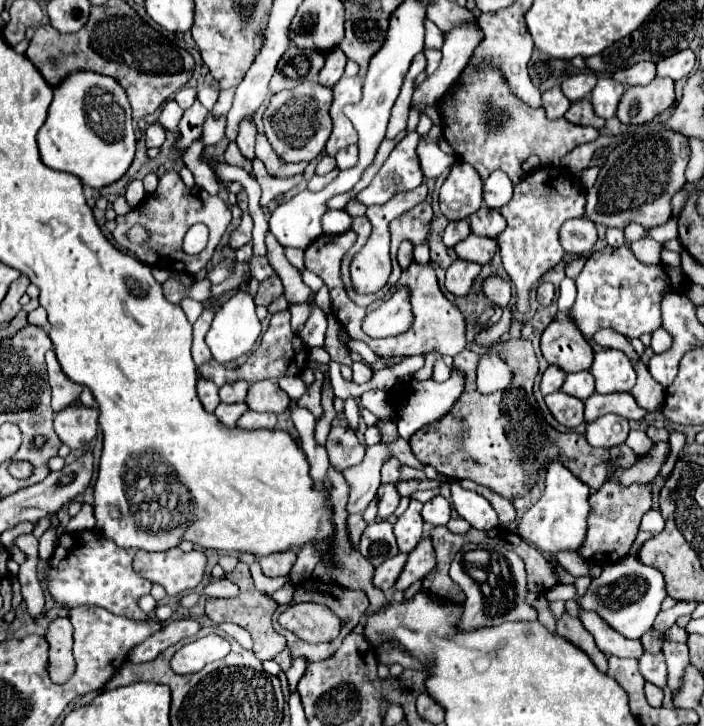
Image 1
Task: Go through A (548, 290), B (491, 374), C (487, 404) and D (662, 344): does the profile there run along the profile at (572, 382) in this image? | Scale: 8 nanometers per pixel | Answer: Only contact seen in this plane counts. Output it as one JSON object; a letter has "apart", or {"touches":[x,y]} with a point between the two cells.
{"A":"apart","B":"apart","C":"apart","D":"apart"}

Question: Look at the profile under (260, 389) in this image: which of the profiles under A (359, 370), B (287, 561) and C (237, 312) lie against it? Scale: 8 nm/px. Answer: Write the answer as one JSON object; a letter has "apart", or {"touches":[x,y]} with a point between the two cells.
{"A":"apart","B":"apart","C":"apart"}

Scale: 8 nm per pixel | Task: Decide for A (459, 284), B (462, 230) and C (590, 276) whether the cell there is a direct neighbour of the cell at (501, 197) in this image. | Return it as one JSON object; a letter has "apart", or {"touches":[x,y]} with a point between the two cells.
{"A":"apart","B":"apart","C":"apart"}

